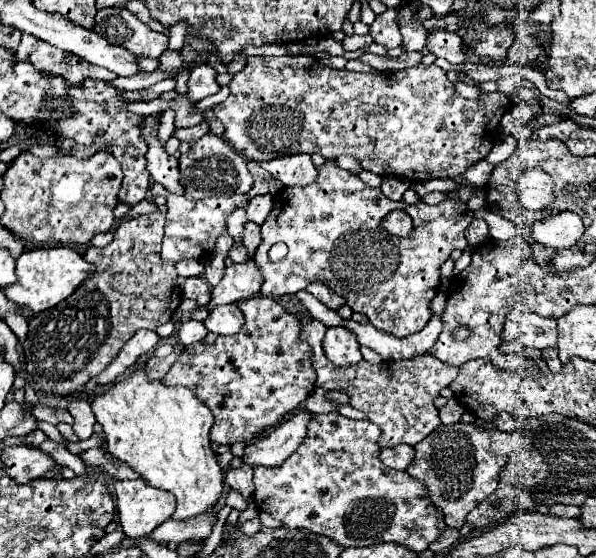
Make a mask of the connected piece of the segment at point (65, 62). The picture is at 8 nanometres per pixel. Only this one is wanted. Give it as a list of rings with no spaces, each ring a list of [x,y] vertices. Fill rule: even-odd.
[[[22,33],[16,59],[30,61],[42,73],[60,75],[66,85],[80,85],[84,79],[108,81],[116,77],[112,71],[100,69],[98,65],[92,65],[68,51],[56,49],[54,45],[48,45],[44,41],[36,41],[36,37],[28,37],[28,33]]]

